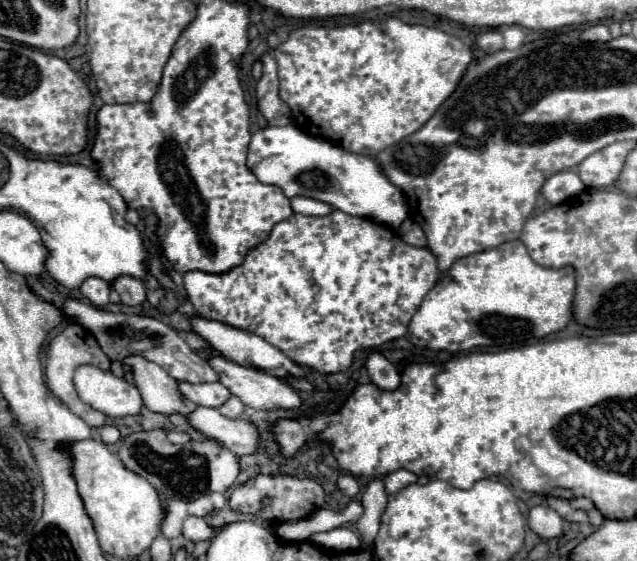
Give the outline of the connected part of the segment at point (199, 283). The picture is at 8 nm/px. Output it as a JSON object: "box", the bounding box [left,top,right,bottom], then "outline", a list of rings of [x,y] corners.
{"box":[184,210,440,374],"outline":[[[334,210],[332,214],[328,216],[304,216],[304,214],[292,214],[288,220],[282,220],[274,226],[270,238],[256,246],[244,260],[242,266],[234,268],[232,272],[220,276],[214,280],[212,274],[204,274],[204,272],[188,272],[184,274],[184,288],[188,292],[188,298],[192,302],[192,306],[196,308],[196,312],[204,318],[210,318],[210,320],[218,320],[218,322],[224,322],[224,324],[230,324],[234,328],[240,328],[240,330],[246,330],[246,332],[252,332],[260,338],[264,338],[268,344],[276,346],[278,350],[282,350],[290,360],[294,360],[296,364],[300,366],[310,366],[318,372],[324,372],[324,374],[332,374],[332,372],[342,372],[346,370],[350,364],[352,364],[352,358],[354,358],[354,352],[356,350],[366,350],[366,348],[378,348],[380,344],[388,342],[388,340],[396,340],[396,338],[402,338],[406,334],[406,328],[408,328],[408,322],[410,318],[416,314],[418,306],[422,304],[422,298],[426,296],[426,292],[436,284],[436,280],[440,278],[440,270],[438,270],[438,264],[436,264],[436,258],[430,250],[424,250],[424,248],[412,248],[410,244],[404,244],[400,240],[400,236],[396,232],[392,232],[386,224],[374,224],[372,220],[366,220],[366,218],[360,218],[360,216],[350,216],[350,214],[344,214],[340,210]]]}

